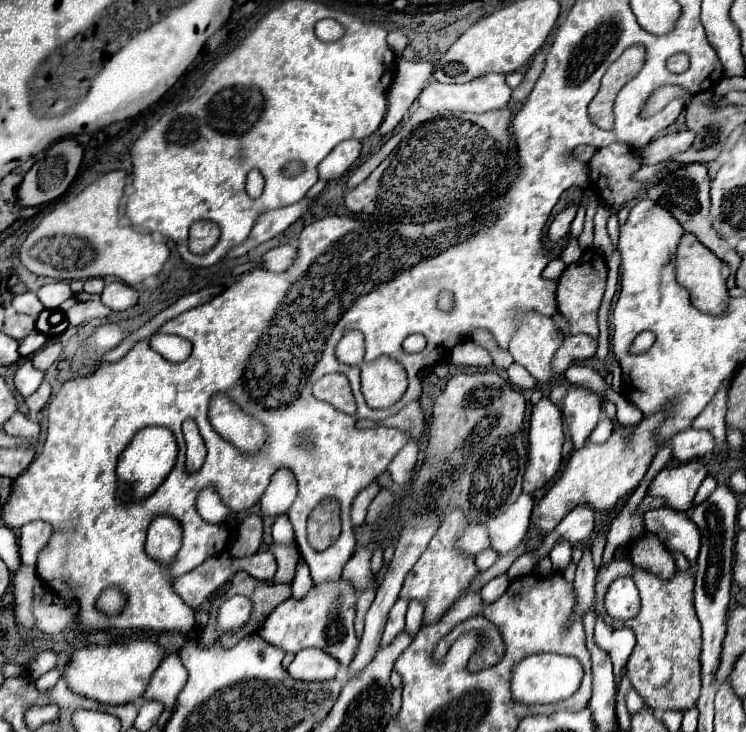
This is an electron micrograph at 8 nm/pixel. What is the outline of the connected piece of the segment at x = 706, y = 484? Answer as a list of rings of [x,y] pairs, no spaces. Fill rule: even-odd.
[[[708,475],[708,477],[702,481],[702,485],[700,485],[700,489],[698,489],[696,497],[694,497],[694,505],[700,505],[702,501],[706,501],[706,497],[710,497],[710,493],[714,491],[714,487],[716,487],[716,481],[714,481],[714,477]]]

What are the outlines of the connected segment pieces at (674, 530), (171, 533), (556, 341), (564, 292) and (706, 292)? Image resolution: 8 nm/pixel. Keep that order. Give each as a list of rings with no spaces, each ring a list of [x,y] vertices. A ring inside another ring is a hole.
[[[670,507],[650,509],[644,513],[644,525],[668,549],[680,551],[694,567],[700,549],[700,533],[686,513],[678,513]]]
[[[156,517],[148,529],[146,539],[146,555],[160,565],[170,565],[174,561],[176,551],[180,549],[182,533],[178,521],[170,517]]]
[[[522,313],[520,325],[510,339],[510,355],[514,363],[526,367],[538,383],[548,383],[552,379],[550,363],[562,339],[552,317]]]
[[[592,251],[592,255],[586,255],[582,261],[572,263],[562,273],[562,277],[558,281],[558,289],[556,289],[556,301],[558,301],[558,311],[566,319],[568,329],[570,329],[572,335],[586,333],[590,337],[598,337],[598,323],[596,323],[596,319],[598,319],[600,301],[604,297],[606,273],[608,273],[606,261],[596,251]]]
[[[692,233],[682,235],[678,249],[676,249],[676,257],[674,257],[674,267],[676,267],[676,281],[684,289],[688,289],[690,301],[696,309],[700,309],[702,313],[710,313],[710,315],[724,313],[730,301],[728,289],[726,289],[726,279],[730,275],[730,269],[714,253],[710,253]]]

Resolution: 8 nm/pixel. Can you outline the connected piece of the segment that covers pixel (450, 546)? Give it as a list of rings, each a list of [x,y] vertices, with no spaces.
[[[452,509],[450,513],[446,513],[446,517],[444,517],[442,525],[438,527],[434,539],[430,541],[428,549],[422,553],[422,557],[416,561],[416,565],[406,575],[400,597],[424,601],[426,603],[426,611],[424,611],[426,623],[440,621],[440,617],[448,611],[448,607],[460,597],[460,593],[468,587],[472,577],[478,573],[478,569],[474,565],[474,557],[464,555],[454,549],[456,535],[462,533],[466,527],[468,527],[468,521],[460,509]]]

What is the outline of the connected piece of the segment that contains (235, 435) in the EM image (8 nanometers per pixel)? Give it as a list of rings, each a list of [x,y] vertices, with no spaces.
[[[226,395],[212,397],[208,417],[214,431],[230,441],[236,449],[240,449],[240,453],[254,455],[264,449],[268,435],[266,425],[248,413],[242,413],[242,409],[238,409],[238,405]]]

